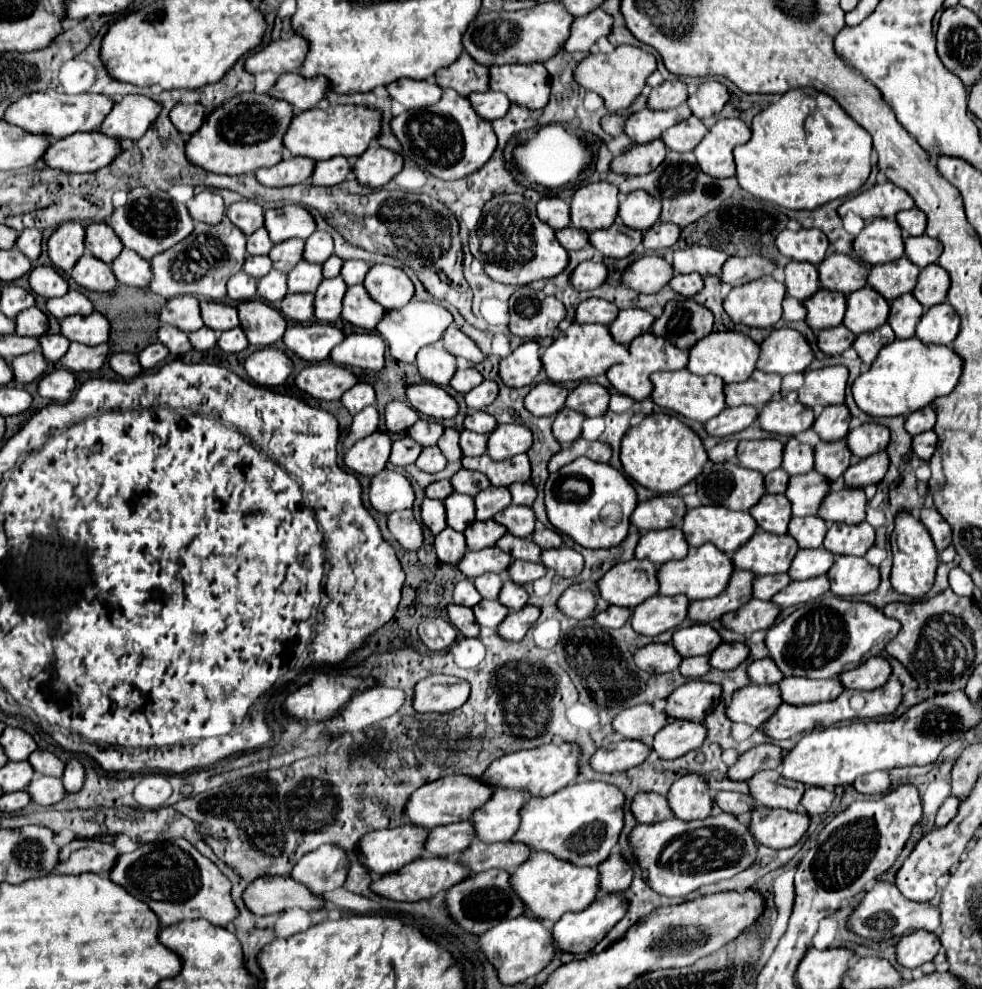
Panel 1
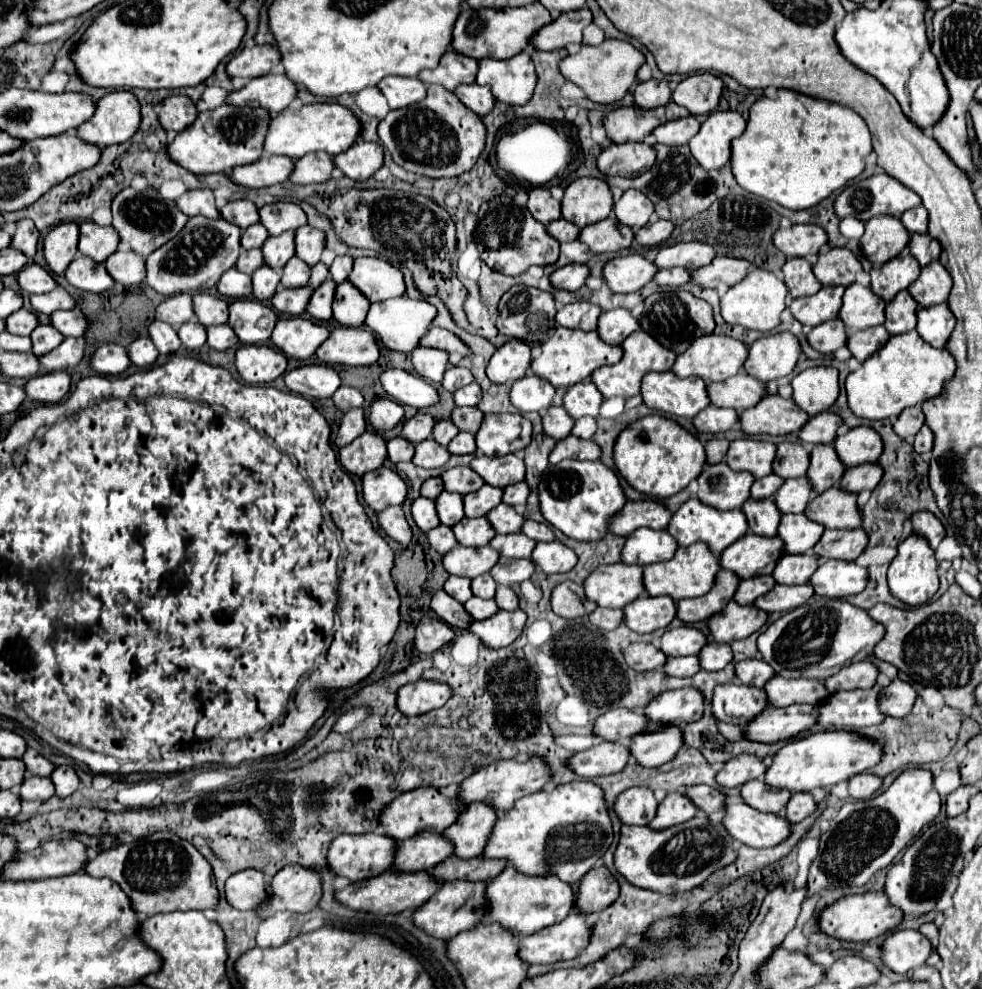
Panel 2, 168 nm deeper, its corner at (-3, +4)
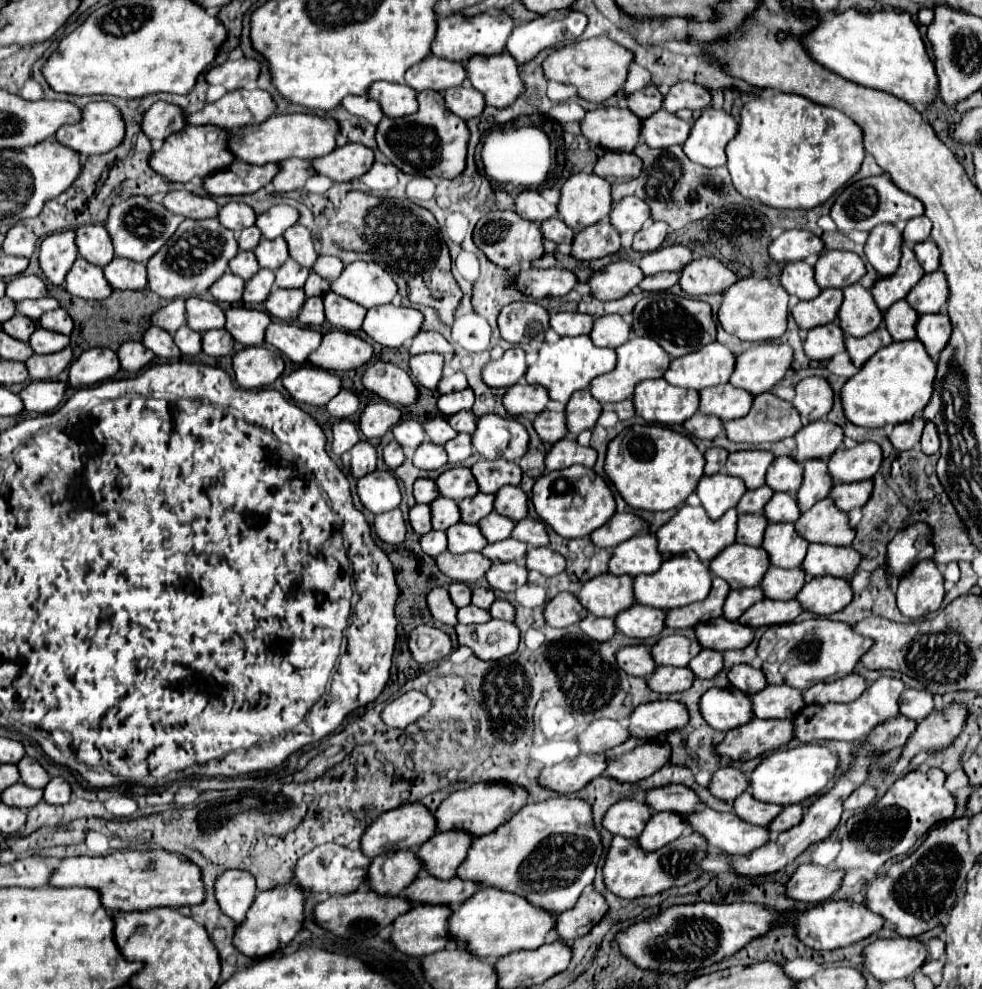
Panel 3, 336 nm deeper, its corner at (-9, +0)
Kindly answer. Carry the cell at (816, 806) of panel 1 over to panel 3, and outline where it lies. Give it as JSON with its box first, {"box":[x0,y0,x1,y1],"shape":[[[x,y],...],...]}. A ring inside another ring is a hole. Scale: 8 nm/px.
{"box":[767,805,803,835],"shape":[[[797,805],[797,807],[785,807],[785,809],[773,819],[773,823],[771,823],[767,829],[769,829],[771,835],[773,835],[773,831],[775,831],[775,833],[783,833],[783,831],[799,825],[801,819],[803,819],[803,807],[801,807],[801,805]]]}

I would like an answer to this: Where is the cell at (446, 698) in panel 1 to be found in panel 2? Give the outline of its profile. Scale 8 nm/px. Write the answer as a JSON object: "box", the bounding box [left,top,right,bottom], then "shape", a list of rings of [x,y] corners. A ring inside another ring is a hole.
{"box":[397,681,453,715],"shape":[[[417,681],[399,689],[397,707],[403,715],[423,715],[443,707],[453,697],[453,689],[441,681]]]}

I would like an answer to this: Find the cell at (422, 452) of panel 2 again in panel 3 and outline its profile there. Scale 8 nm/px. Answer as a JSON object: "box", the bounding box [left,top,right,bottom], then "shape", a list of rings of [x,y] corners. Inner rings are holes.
{"box":[413,441,447,469],"shape":[[[423,441],[413,457],[413,465],[419,469],[439,469],[447,465],[447,453],[441,445]]]}

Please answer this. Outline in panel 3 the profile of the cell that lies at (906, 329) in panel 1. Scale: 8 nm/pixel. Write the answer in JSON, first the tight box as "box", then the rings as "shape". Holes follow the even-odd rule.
{"box":[885,301,917,341],"shape":[[[897,301],[893,307],[885,311],[885,327],[891,333],[893,341],[907,341],[915,337],[915,323],[917,323],[917,313],[915,309],[905,301]]]}

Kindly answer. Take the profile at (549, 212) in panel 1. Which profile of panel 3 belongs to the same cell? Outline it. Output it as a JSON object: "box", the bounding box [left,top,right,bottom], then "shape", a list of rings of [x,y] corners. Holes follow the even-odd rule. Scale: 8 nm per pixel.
{"box":[515,191,557,223],"shape":[[[521,191],[515,197],[515,211],[517,211],[517,215],[521,215],[523,219],[533,221],[533,223],[539,223],[539,221],[545,221],[545,219],[557,215],[557,207],[553,203],[545,201],[539,195],[539,191]]]}

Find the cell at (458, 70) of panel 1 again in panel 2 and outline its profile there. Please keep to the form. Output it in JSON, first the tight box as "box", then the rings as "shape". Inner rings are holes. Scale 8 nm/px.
{"box":[419,51,479,91],"shape":[[[447,51],[439,63],[437,69],[427,69],[421,71],[419,79],[423,79],[423,83],[437,83],[443,85],[449,91],[455,91],[455,87],[463,85],[463,83],[475,83],[475,75],[479,71],[479,61],[467,57],[467,55],[459,55],[457,51]]]}

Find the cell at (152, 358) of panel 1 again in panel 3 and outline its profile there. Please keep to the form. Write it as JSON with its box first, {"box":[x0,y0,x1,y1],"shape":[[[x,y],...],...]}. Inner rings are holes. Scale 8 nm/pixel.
{"box":[117,341,153,373],"shape":[[[127,341],[119,347],[117,351],[117,357],[119,357],[119,365],[123,371],[127,373],[137,373],[141,371],[143,367],[147,367],[151,361],[153,361],[153,351],[149,351],[147,347],[143,347],[143,343],[137,343],[137,341]]]}

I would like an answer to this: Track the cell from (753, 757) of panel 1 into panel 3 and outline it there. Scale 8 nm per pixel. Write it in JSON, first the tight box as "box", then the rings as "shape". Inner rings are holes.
{"box":[707,767,749,801],"shape":[[[721,767],[713,773],[707,789],[713,797],[723,799],[723,801],[733,801],[737,799],[745,789],[749,787],[747,777],[743,775],[743,771],[733,769],[733,767]]]}

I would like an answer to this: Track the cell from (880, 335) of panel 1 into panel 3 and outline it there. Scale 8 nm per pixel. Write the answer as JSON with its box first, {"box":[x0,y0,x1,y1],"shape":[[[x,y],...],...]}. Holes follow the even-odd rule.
{"box":[845,325,893,367],"shape":[[[883,325],[865,337],[845,337],[845,347],[855,367],[861,367],[871,355],[875,355],[881,347],[889,343],[893,343],[893,339]]]}

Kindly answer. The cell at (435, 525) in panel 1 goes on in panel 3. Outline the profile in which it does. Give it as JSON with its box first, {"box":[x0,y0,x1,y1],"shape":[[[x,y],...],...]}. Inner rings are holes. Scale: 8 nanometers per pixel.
{"box":[409,505,431,535],"shape":[[[415,505],[409,511],[409,523],[417,535],[425,535],[431,531],[431,511],[429,505]]]}

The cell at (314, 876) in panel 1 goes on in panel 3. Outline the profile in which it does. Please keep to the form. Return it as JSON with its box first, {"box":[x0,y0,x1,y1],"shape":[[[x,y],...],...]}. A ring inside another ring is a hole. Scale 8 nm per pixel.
{"box":[233,883,305,957],"shape":[[[287,883],[279,885],[271,891],[263,891],[257,895],[255,903],[251,905],[245,921],[237,927],[233,935],[233,945],[247,957],[269,957],[275,951],[287,947],[291,939],[297,935],[303,923],[303,907],[305,907],[305,891],[301,891],[297,885]]]}

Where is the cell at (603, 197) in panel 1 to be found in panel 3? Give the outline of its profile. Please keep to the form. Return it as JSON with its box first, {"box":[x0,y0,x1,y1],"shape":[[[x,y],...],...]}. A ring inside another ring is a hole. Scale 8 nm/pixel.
{"box":[557,173,611,233],"shape":[[[573,173],[561,187],[557,209],[565,225],[577,233],[609,215],[611,185],[593,173]]]}

